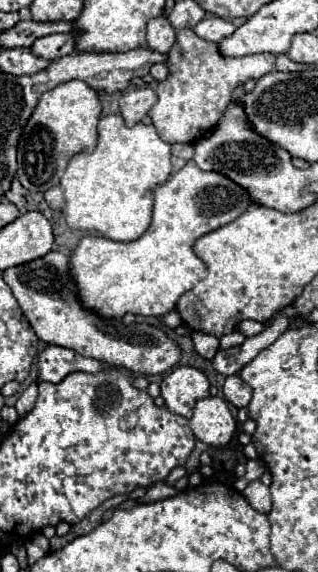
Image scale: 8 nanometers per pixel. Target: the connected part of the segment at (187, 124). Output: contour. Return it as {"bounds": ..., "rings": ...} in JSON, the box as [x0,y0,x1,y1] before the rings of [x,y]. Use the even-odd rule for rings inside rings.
{"bounds":[149,30,275,144],"rings":[[[179,30],[177,42],[169,50],[169,78],[157,86],[157,102],[149,110],[149,116],[167,144],[175,142],[197,142],[199,132],[207,132],[219,122],[225,108],[231,102],[231,94],[237,84],[249,78],[259,80],[261,76],[275,70],[275,54],[253,54],[243,58],[225,58],[219,54],[217,44],[201,40],[193,30]]]}

